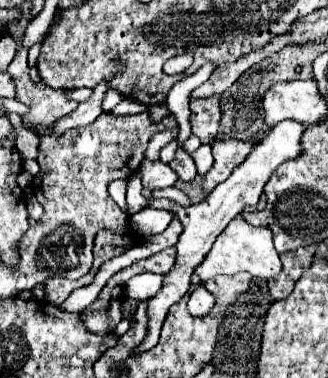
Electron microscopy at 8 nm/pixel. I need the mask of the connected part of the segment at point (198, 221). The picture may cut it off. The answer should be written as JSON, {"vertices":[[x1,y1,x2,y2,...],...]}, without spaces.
{"vertices":[[283,120,281,124,277,124,257,146,253,146,251,154,245,158,243,164,239,164,235,168,235,172,221,182,209,196,205,202,197,204,197,206,179,206,173,200,167,198,149,200,149,207,161,208,161,210,169,210,173,212,181,224,183,224,183,234,179,236,179,242,175,244,177,248,177,258,175,258,175,266,171,268,171,272,165,274,163,278,163,286,161,290,147,300,147,334,143,338,143,342,133,350,133,354,141,354,145,350,151,350,157,342,159,342,159,332,163,326,163,320,169,312,169,308,179,302,183,298,183,294,189,290,189,280,191,274,195,270,195,266,207,256,207,252,211,250,213,242,217,240,217,236,227,228,227,224,243,212,245,206,255,206,259,202,259,196,263,194,263,186,269,180,269,176,277,170,277,166,281,162,293,160,301,154,301,134,303,134,303,124,293,122,293,120]]}

